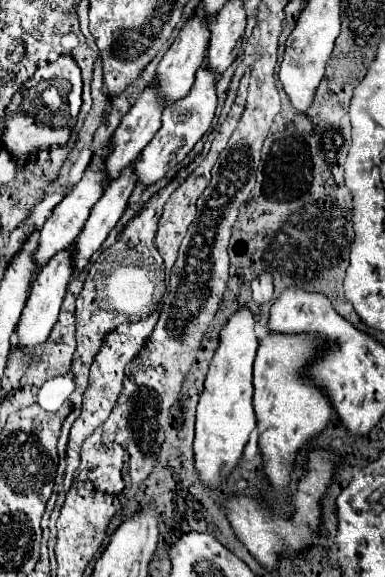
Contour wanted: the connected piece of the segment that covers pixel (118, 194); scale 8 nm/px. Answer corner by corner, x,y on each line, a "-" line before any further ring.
133,163
121,171
117,179
113,179
107,187
103,197
93,205
91,215
83,227
83,231
77,237
77,251
75,251
75,273
79,273
89,257
101,247
101,243
107,239
109,231
115,227
119,217
123,215
129,197
137,185
137,175
133,169

